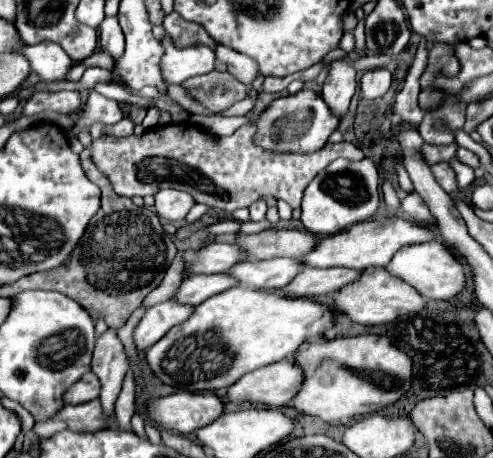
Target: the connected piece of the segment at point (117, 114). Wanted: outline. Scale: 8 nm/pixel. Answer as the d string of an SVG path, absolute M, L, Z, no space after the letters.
M90 92L86 112L82 112L80 116L82 116L84 126L92 126L98 120L106 122L106 124L114 124L114 122L122 120L124 114L122 114L120 104L116 100L110 100L98 92Z

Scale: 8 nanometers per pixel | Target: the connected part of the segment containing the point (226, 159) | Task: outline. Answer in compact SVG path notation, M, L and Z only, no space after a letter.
M192 122L164 124L140 136L98 138L92 142L92 158L120 196L154 196L162 188L174 188L188 192L198 204L224 212L248 208L252 202L266 196L286 200L292 208L300 208L302 192L324 166L340 156L348 160L364 158L364 152L352 142L326 142L312 154L282 154L260 148L254 144L252 136L256 136L254 124L246 124L230 136L214 136Z

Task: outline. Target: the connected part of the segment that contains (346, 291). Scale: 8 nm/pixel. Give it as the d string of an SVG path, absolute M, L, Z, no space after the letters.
M368 268L364 270L362 278L344 286L334 296L338 312L350 316L358 324L376 326L376 324L388 324L394 322L398 316L404 314L416 314L416 310L422 310L426 306L424 298L418 294L416 288L408 286L404 280L388 274L384 268Z

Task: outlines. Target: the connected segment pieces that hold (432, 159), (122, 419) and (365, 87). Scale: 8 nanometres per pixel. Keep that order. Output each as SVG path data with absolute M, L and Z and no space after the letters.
M424 144L422 146L422 154L424 154L424 160L428 164L448 162L456 154L456 144L450 144L450 146L430 146L430 144Z
M128 370L124 376L124 382L122 382L120 396L118 396L116 406L114 406L114 412L118 418L116 428L130 430L130 418L132 418L134 410L136 410L134 408L134 374L132 374L132 370Z
M368 70L360 78L360 90L366 100L376 100L384 96L390 88L392 74L388 70Z

